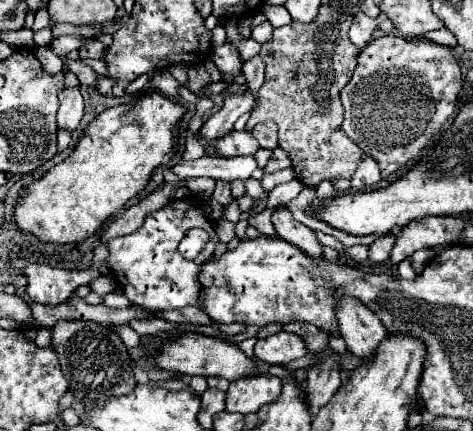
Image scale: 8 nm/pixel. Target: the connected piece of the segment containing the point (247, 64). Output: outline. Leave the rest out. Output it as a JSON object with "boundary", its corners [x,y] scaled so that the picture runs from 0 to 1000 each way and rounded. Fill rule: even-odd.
{"boundary":[[[535,130],[531,139],[518,139],[510,167],[514,167],[518,181],[522,181],[526,209],[539,209],[539,218],[543,218],[543,213],[548,213],[548,200],[556,195],[556,172],[560,172],[560,148],[556,148],[556,139],[552,139],[548,130]]]}

